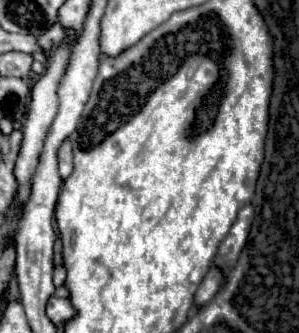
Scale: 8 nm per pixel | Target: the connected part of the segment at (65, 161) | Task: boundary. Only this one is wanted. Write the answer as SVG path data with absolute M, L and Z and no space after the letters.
M69 138L63 140L61 148L57 150L57 160L59 160L59 174L61 178L67 178L73 170L73 154L71 154L71 142Z

